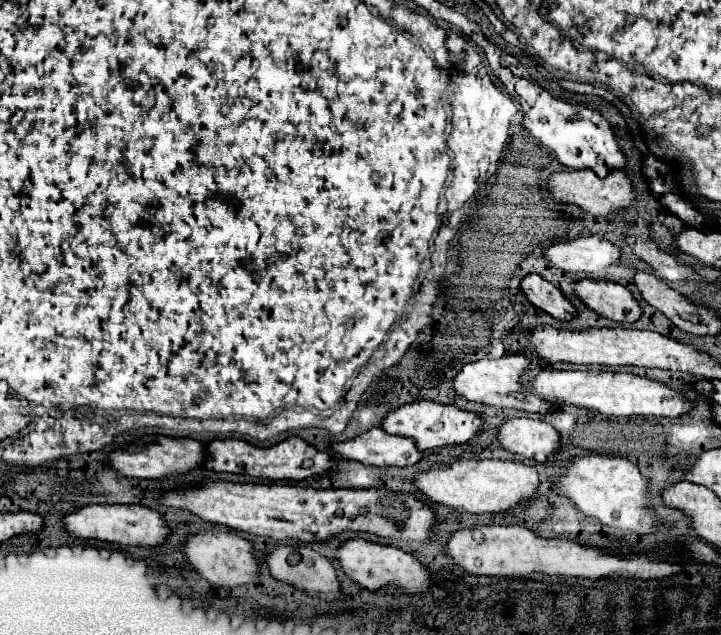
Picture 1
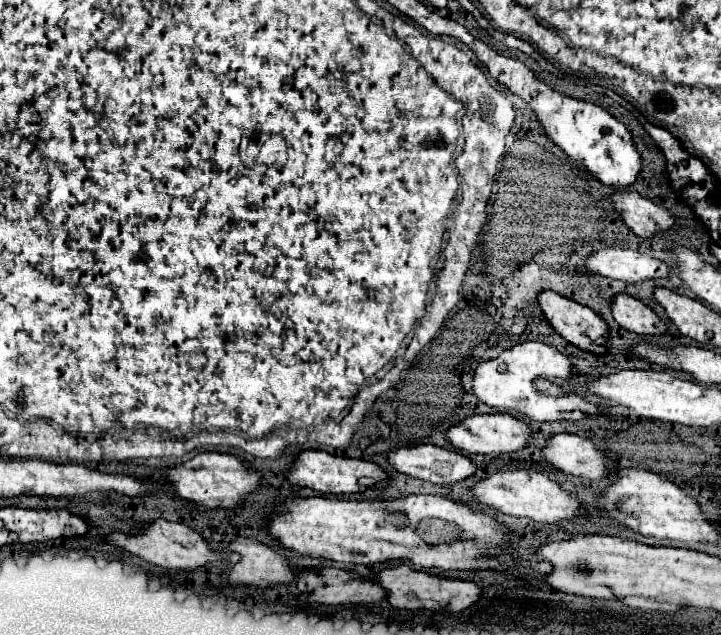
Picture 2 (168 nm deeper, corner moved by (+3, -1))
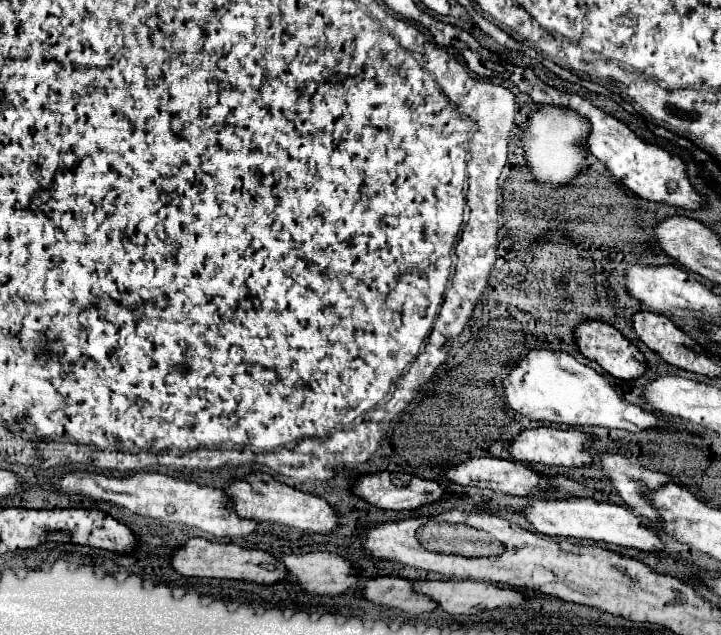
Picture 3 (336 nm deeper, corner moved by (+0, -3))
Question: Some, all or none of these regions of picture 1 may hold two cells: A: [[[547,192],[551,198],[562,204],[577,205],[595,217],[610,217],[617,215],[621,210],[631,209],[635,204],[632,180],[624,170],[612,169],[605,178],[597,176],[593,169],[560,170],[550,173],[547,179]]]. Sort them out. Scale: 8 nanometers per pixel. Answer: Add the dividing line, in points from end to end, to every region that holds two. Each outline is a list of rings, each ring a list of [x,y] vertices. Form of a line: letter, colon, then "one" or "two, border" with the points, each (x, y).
A: one

